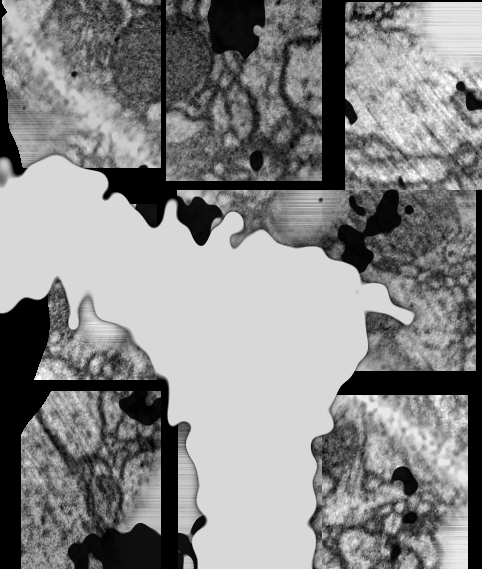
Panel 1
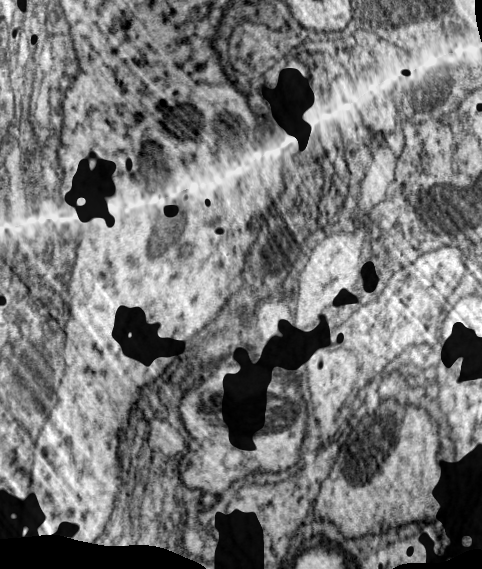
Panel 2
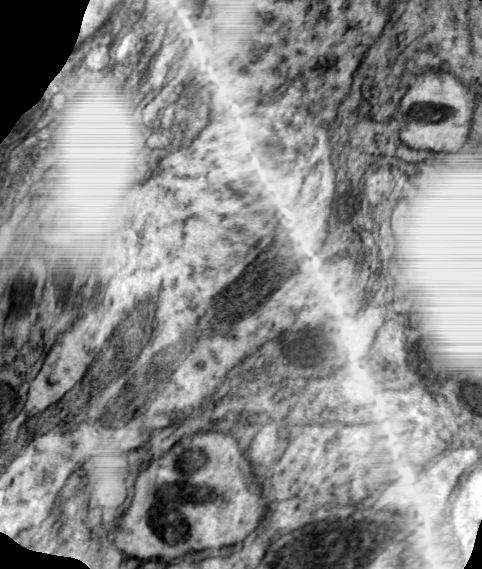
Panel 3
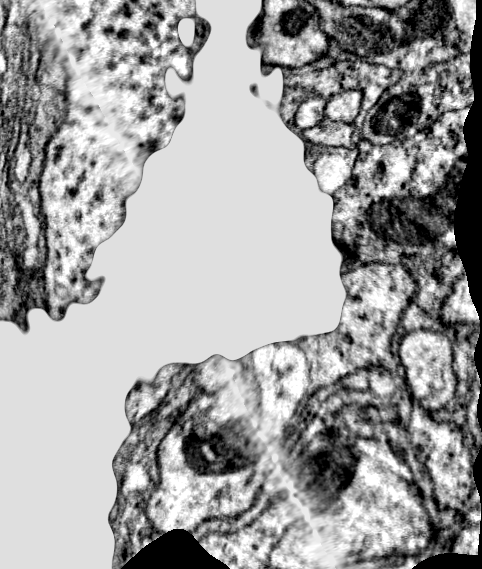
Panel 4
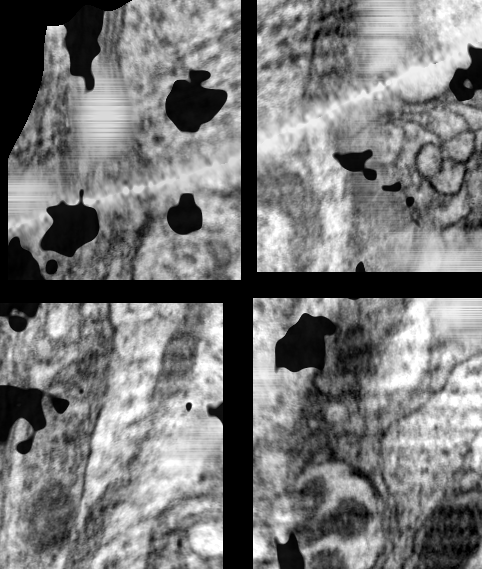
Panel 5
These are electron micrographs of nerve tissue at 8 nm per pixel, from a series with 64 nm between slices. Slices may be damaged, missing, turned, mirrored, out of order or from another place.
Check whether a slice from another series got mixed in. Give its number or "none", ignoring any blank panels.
1

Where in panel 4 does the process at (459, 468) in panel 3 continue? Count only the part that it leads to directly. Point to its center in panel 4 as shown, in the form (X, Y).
(428, 359)

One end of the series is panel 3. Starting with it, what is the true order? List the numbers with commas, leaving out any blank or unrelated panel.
3, 5, 2, 4

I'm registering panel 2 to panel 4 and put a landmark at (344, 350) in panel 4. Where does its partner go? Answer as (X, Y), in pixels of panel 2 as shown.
(392, 341)

